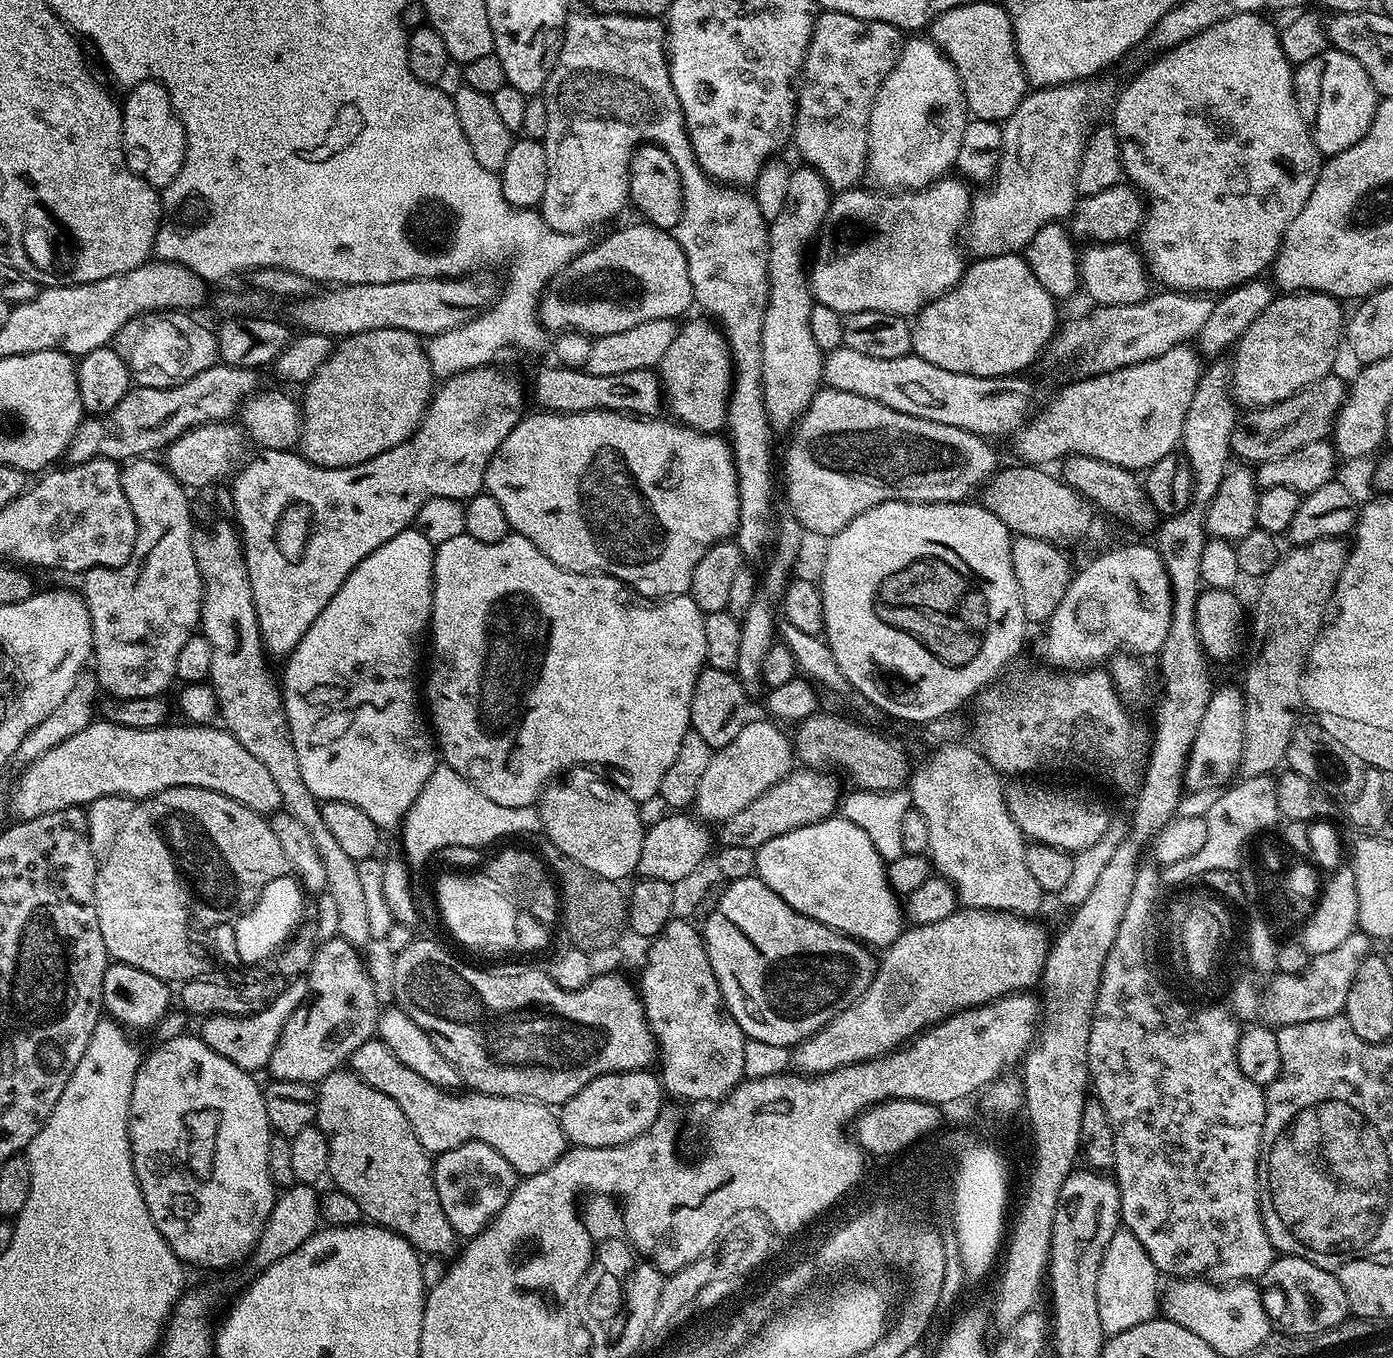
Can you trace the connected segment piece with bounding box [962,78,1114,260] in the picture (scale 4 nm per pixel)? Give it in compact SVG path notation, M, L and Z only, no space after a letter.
M1089 78L1075 84L1059 84L1053 88L1037 88L1029 91L1018 106L1018 110L1014 110L1014 114L1010 114L1010 118L1003 121L1004 133L1000 143L1000 161L996 167L996 175L987 185L988 192L982 193L977 200L975 197L968 209L962 244L969 257L985 260L995 256L1005 256L1011 252L1023 253L1030 238L1034 238L1034 234L1042 230L1042 226L1071 217L1078 199L1076 179L1082 150L1094 125L1099 121L1096 119L1099 118L1100 111L1104 107L1105 109L1109 107L1114 96L1114 92L1111 92L1106 85L1096 83L1100 82Z

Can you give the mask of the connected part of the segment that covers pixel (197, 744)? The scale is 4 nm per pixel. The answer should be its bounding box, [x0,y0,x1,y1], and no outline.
[12,718,282,820]

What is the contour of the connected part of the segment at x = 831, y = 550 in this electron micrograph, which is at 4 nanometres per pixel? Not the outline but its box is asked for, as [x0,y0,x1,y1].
[818,500,1026,726]

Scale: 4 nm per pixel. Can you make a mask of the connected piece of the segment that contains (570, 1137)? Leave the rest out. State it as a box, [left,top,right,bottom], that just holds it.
[558,1068,666,1148]

